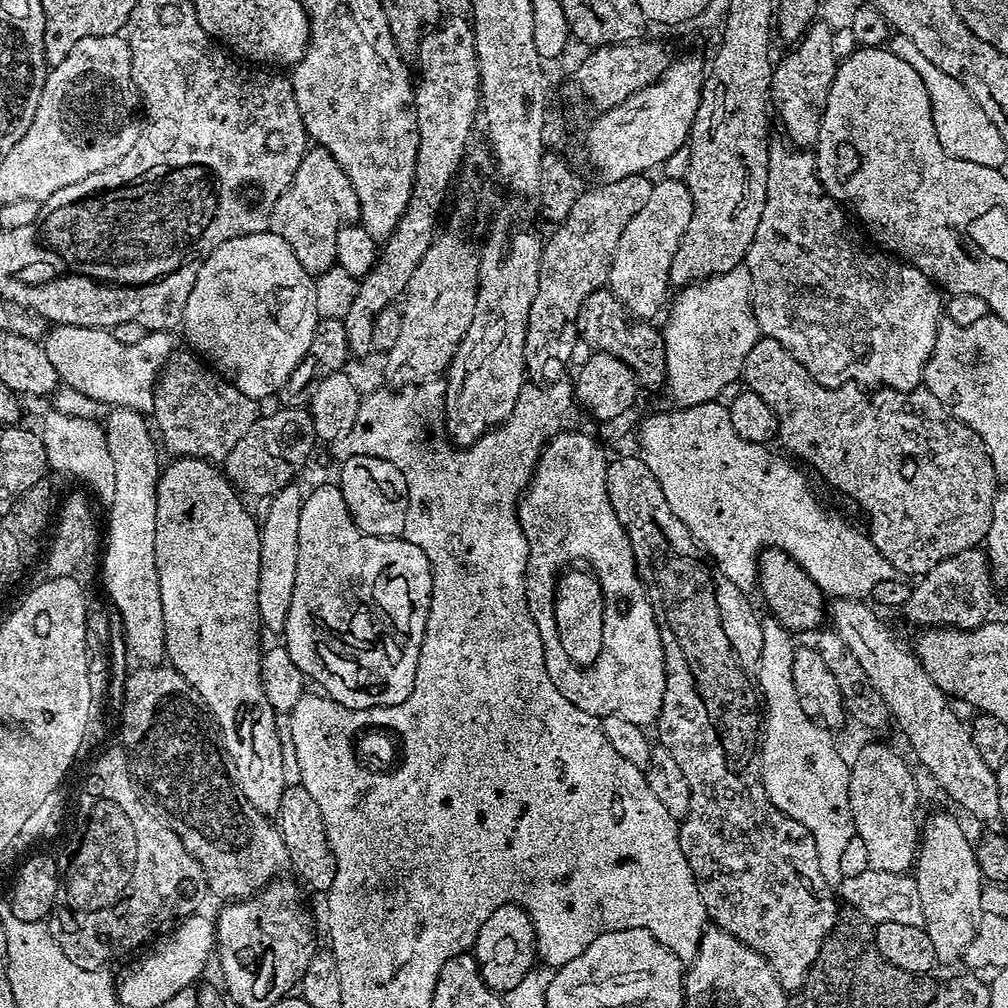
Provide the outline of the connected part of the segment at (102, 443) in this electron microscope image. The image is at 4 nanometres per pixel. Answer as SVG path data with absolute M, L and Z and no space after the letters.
M49 411L44 420L44 428L39 429L40 437L46 446L46 458L51 471L58 468L68 469L78 476L84 477L86 486L107 497L114 490L114 462L110 458L110 446L106 446L106 434L96 420L86 418L70 418L70 414Z

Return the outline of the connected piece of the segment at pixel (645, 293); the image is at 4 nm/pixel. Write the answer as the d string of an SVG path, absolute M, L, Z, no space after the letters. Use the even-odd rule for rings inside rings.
M660 178L660 181L657 179L653 183L650 198L646 198L642 210L638 210L638 214L626 222L626 230L622 230L622 238L618 238L618 246L610 262L607 287L612 289L629 316L651 321L656 318L652 316L659 314L660 307L662 312L669 299L670 262L674 262L674 254L691 217L692 199L687 183L684 180Z

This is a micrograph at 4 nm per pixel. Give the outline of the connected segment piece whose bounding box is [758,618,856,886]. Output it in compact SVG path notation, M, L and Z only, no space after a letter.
M774 618L765 619L762 625L764 645L758 669L758 692L766 711L762 716L762 739L758 744L760 779L764 781L764 789L770 802L790 818L802 822L806 830L810 830L814 838L814 846L818 850L818 866L822 866L822 878L826 878L828 884L836 886L842 879L842 854L846 851L850 838L856 835L848 793L850 764L847 759L843 760L840 757L840 752L832 741L833 733L809 719L799 706L791 678L794 644L788 641L790 639L788 629L781 627Z

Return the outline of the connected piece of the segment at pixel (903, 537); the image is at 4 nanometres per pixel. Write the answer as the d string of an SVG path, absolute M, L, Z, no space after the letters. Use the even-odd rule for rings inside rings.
M761 336L746 354L742 384L774 410L783 451L805 460L834 491L849 496L864 511L874 546L901 577L922 577L943 559L983 545L998 487L992 459L982 438L952 417L927 388L921 386L913 392L881 387L865 390L854 383L827 388L811 376L794 354L769 336Z

